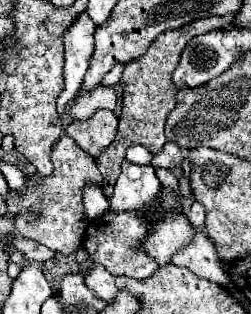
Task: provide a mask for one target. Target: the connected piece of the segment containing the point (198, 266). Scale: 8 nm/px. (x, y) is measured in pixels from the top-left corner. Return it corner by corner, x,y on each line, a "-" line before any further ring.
195,230
193,242
175,254
171,264
183,266
183,268
191,270
193,274
197,274
199,278
217,282
225,288
233,286
233,282
229,280
229,274
225,272
225,268
221,264
221,258
219,258
213,242
201,230

